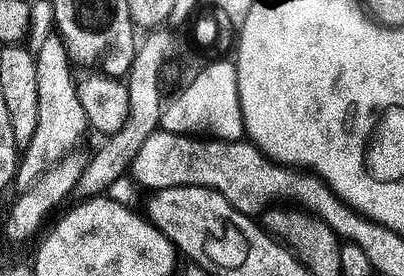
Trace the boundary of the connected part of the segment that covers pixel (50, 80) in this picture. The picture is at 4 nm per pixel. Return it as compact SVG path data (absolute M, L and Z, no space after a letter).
M58 34L51 37L37 48L37 98L39 99L39 118L37 118L37 134L33 134L33 142L25 146L19 161L18 183L30 186L38 182L51 168L56 167L76 151L75 148L89 132L87 115L79 101L76 79L72 76L73 65L67 55L67 47Z

